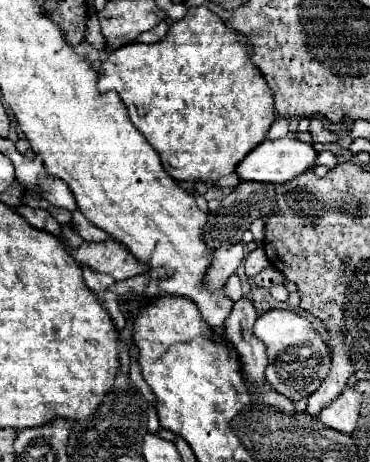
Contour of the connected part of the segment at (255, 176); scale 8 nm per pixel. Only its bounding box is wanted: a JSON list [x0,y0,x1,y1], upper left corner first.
[235,138,317,184]

